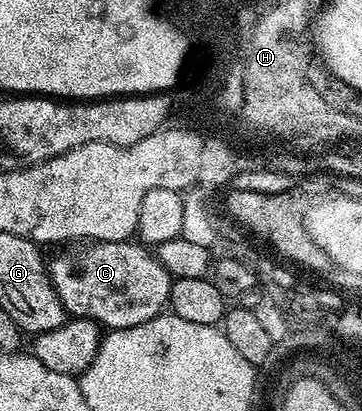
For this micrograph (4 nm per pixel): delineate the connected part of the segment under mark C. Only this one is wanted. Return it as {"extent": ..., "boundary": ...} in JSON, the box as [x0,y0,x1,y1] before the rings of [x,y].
{"extent":[46,242,172,331],"boundary":[[[96,242],[79,254],[68,250],[47,263],[46,269],[65,311],[73,318],[89,318],[109,331],[134,328],[165,313],[172,275],[162,268],[149,247],[127,242]]]}

